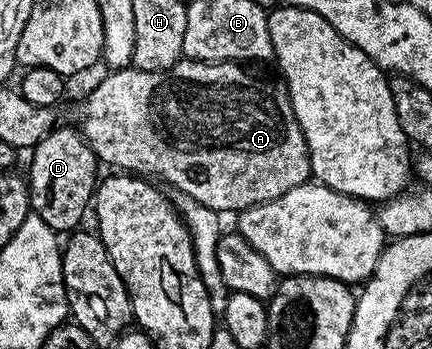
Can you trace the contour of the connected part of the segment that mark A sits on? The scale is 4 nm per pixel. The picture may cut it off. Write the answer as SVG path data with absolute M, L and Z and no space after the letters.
M182 58L175 66L171 66L162 72L144 72L132 66L118 68L110 71L110 76L105 76L93 88L93 93L86 98L85 104L77 108L76 127L79 129L85 141L91 146L98 161L102 165L110 164L110 169L120 170L125 174L144 174L149 178L156 178L158 181L166 180L171 189L190 195L195 201L211 210L226 214L240 214L247 208L254 208L256 204L266 204L283 194L287 190L295 190L295 186L306 183L310 179L309 170L309 147L305 141L303 130L293 113L293 107L289 104L289 97L284 91L274 92L269 84L261 80L255 80L244 72L242 65L237 62L227 64L206 64L203 60L186 60Z

